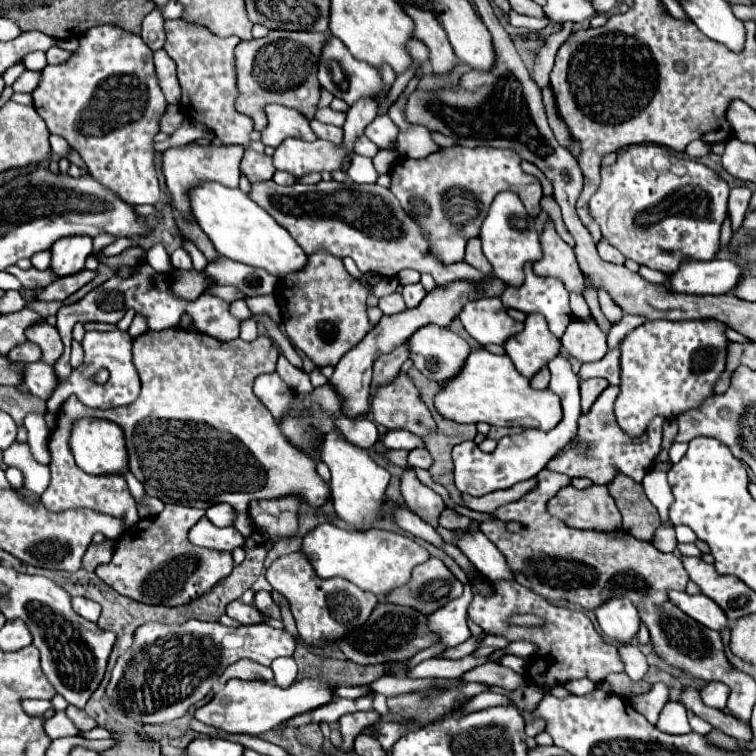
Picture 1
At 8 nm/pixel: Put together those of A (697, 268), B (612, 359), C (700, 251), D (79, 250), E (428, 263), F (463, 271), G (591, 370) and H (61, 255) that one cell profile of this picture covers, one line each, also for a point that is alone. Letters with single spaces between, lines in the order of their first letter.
A
B G
C
D H
E F

